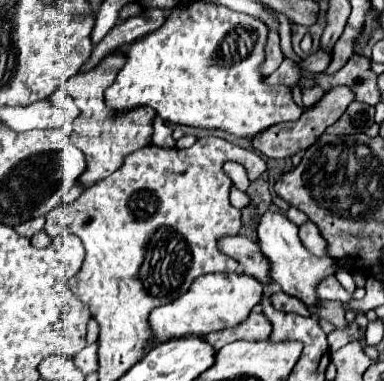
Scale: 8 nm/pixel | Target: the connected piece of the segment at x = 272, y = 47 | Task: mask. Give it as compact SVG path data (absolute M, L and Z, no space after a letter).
M276 36L274 40L268 40L266 44L266 62L262 66L262 72L272 74L282 64L282 60L284 60L284 54L280 50L280 38Z

